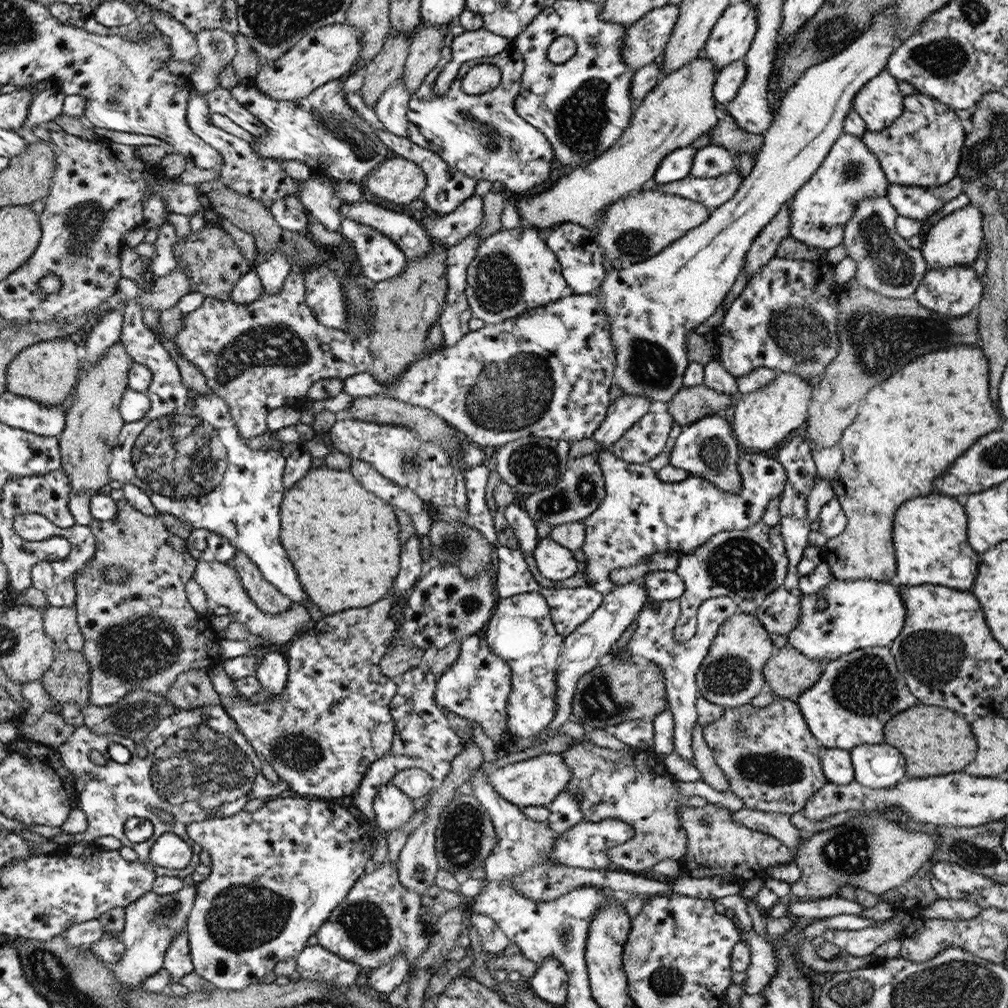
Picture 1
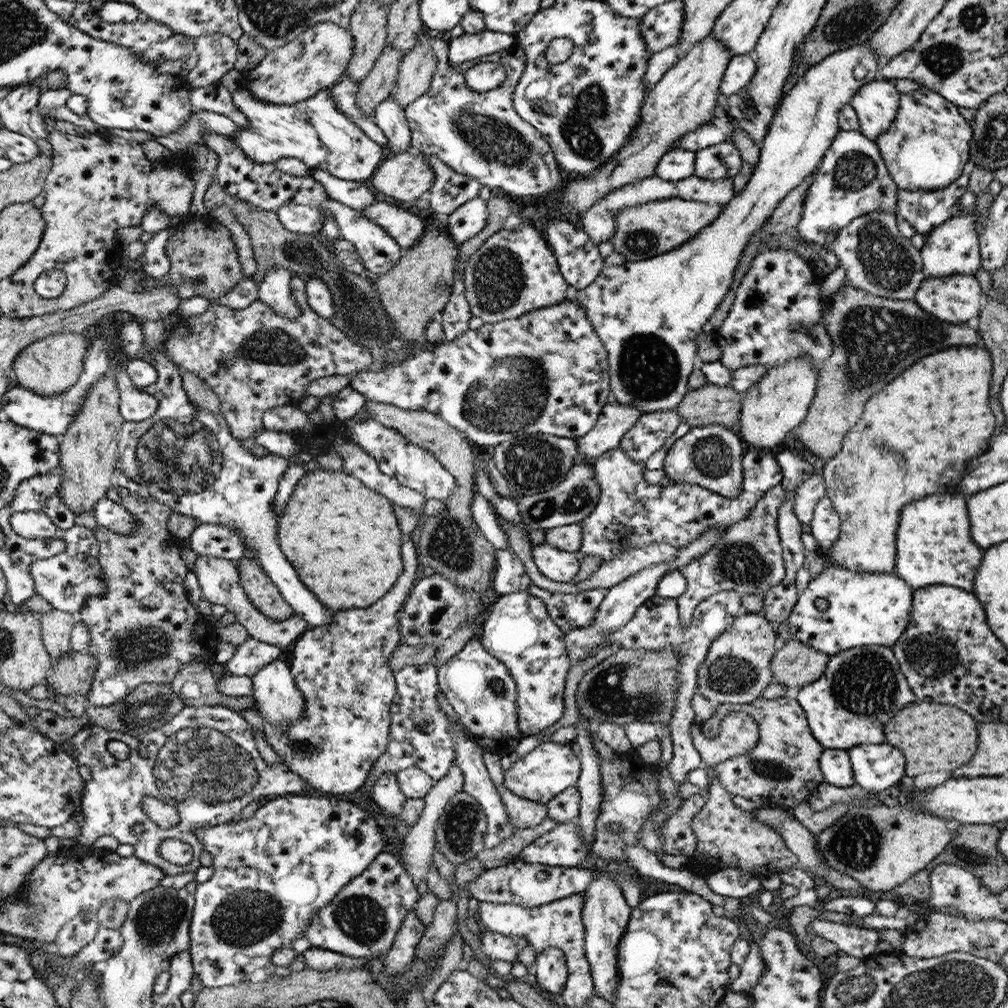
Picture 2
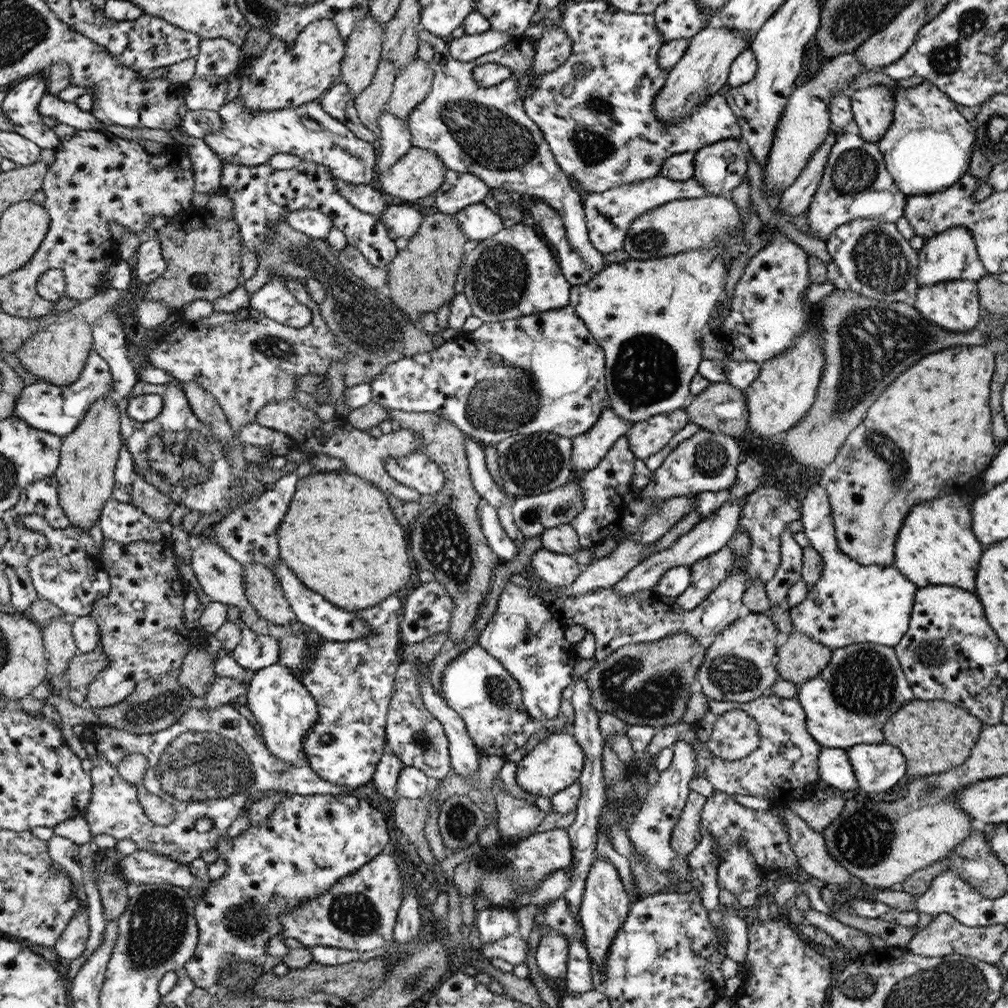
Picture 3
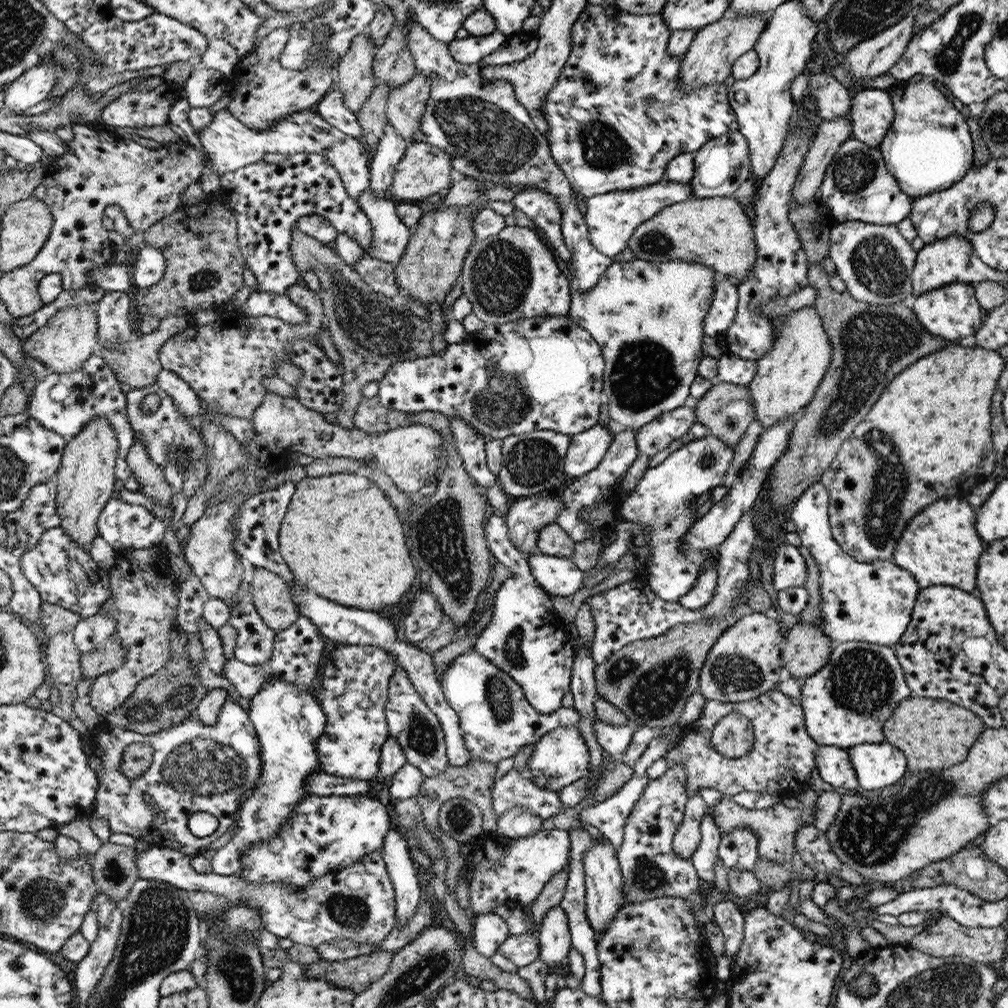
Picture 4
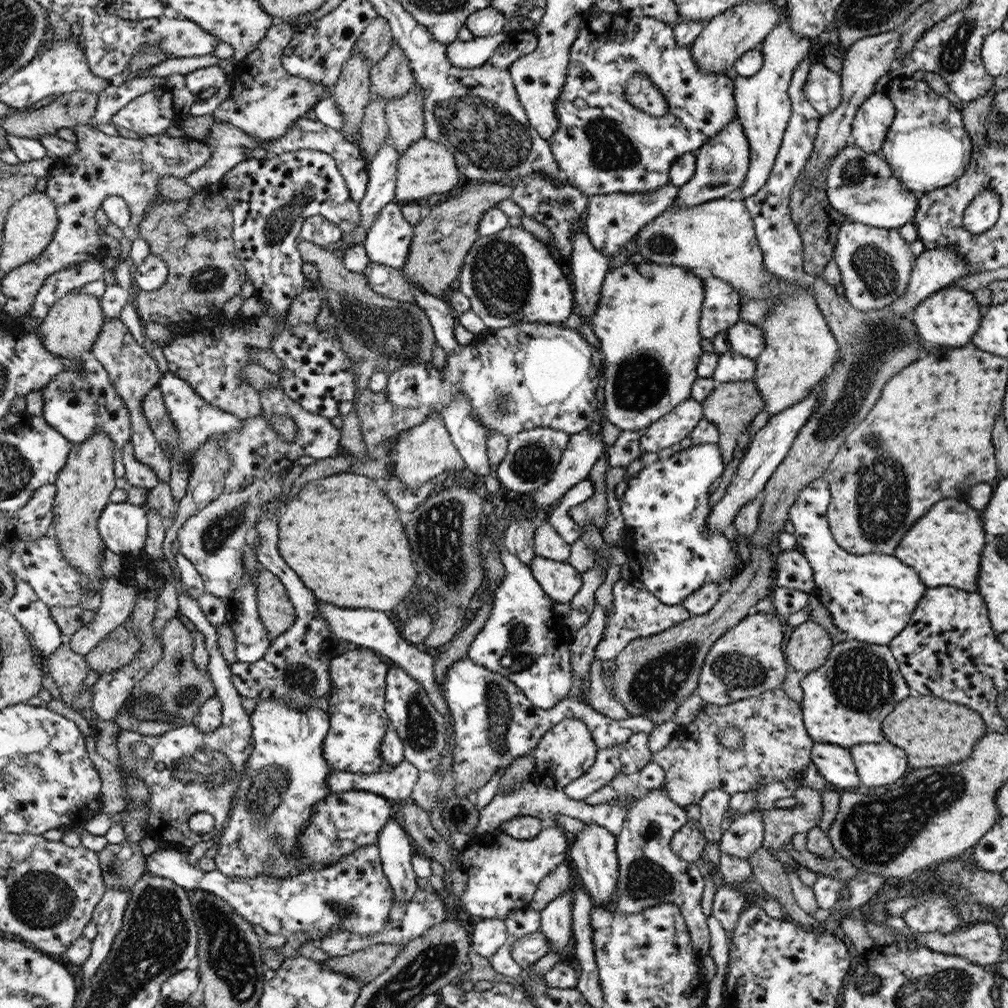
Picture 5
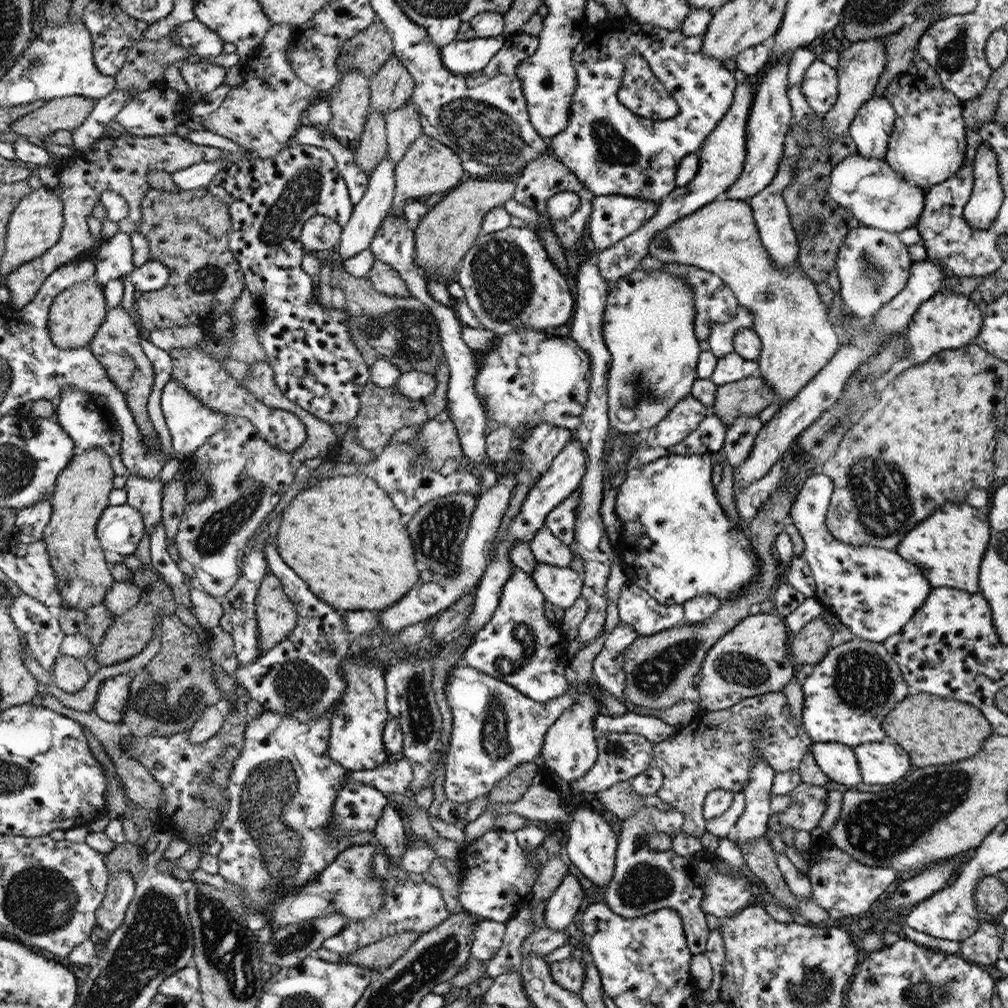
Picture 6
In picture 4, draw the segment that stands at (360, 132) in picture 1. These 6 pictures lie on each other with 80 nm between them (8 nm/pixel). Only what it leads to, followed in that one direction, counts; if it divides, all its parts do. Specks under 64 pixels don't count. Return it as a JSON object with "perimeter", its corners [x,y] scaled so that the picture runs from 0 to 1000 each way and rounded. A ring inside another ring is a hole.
{"perimeter":[[[221,108],[213,113],[210,123],[197,131],[197,139],[208,155],[208,163],[217,175],[250,162],[258,161],[264,153],[292,154],[293,152],[313,152],[323,156],[327,163],[337,172],[338,179],[346,193],[354,194],[367,186],[367,163],[369,152],[353,138],[331,127],[323,121],[314,110],[300,109],[284,117],[277,117],[265,128],[252,129],[240,120],[234,119],[226,109]]]}

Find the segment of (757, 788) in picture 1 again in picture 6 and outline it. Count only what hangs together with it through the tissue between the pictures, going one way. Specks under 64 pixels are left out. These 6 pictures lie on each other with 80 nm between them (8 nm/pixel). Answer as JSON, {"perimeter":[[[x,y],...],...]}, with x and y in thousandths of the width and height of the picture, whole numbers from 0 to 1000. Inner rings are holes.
{"perimeter":[[[777,686],[747,690],[719,703],[702,708],[693,706],[681,721],[673,723],[671,730],[648,739],[647,758],[658,766],[658,777],[651,790],[676,805],[679,813],[675,824],[693,831],[700,824],[696,808],[700,789],[711,782],[737,786],[749,746],[772,768],[792,763],[807,738],[804,730],[788,718]]]}

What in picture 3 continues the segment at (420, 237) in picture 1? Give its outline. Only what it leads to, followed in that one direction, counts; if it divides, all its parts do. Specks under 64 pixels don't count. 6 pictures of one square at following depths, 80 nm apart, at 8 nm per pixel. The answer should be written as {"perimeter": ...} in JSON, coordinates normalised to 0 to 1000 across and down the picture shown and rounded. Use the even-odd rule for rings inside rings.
{"perimeter":[[[385,202],[378,212],[378,218],[384,228],[390,230],[391,235],[403,241],[417,226],[421,212],[420,207],[414,202]]]}

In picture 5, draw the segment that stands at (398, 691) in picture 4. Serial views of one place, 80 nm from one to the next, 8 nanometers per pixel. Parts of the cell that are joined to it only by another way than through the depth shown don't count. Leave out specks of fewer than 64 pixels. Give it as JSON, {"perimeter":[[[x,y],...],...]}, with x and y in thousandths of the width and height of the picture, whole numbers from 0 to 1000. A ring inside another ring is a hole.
{"perimeter":[[[388,661],[383,670],[382,705],[386,719],[401,738],[401,752],[416,765],[432,765],[442,740],[440,710],[431,702],[419,680],[401,664]]]}

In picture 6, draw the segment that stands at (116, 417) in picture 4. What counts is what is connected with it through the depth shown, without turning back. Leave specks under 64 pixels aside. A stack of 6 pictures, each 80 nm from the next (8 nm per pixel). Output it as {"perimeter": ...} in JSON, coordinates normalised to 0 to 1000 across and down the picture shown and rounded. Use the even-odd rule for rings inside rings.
{"perimeter":[[[62,383],[59,393],[60,401],[55,404],[56,417],[72,434],[75,438],[75,449],[99,443],[109,452],[113,470],[125,473],[127,468],[120,453],[120,438],[123,431],[120,429],[120,422],[117,421],[112,405],[107,401],[105,394],[99,390],[77,387],[75,383]]]}

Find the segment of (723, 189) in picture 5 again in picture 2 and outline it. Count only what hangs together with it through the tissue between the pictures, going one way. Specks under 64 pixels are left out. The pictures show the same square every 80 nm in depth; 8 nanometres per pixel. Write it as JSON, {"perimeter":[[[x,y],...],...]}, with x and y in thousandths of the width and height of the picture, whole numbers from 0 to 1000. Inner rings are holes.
{"perimeter":[[[719,140],[689,151],[688,174],[698,179],[728,179],[736,163],[734,150]]]}

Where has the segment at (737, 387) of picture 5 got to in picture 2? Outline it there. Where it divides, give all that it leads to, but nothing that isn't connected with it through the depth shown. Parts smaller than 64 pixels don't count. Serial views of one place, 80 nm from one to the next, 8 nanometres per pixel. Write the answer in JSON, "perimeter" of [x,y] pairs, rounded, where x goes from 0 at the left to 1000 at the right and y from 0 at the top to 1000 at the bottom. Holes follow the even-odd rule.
{"perimeter":[[[702,381],[686,388],[683,387],[670,407],[676,413],[676,419],[686,424],[716,422],[721,426],[726,426],[733,419],[736,394],[735,390],[724,383],[714,384]]]}

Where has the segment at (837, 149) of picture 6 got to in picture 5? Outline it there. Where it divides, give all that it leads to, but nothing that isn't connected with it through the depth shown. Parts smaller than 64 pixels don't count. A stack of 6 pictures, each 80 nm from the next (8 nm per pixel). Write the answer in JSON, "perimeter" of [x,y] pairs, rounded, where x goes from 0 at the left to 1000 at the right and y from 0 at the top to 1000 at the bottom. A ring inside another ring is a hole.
{"perimeter":[[[826,157],[821,159],[821,164],[815,165],[812,176],[808,176],[802,172],[804,159],[800,159],[800,164],[798,164],[798,168],[796,168],[796,172],[792,175],[792,180],[790,180],[790,184],[788,184],[783,194],[785,217],[789,220],[792,232],[794,232],[798,248],[797,265],[803,277],[806,277],[810,273],[813,274],[817,272],[817,265],[828,254],[832,226],[837,221],[845,219],[841,214],[837,214],[834,210],[826,208],[824,202],[821,200],[818,189],[819,175],[821,175],[821,167],[823,167],[825,161],[827,161]]]}

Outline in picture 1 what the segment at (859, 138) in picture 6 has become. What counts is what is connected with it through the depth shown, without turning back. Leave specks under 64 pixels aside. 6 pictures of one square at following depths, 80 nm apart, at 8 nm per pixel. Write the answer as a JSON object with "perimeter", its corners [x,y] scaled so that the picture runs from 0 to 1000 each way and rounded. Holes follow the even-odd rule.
{"perimeter":[[[876,68],[849,92],[845,108],[859,123],[859,131],[875,131],[895,114],[896,97],[897,95],[891,90],[891,79],[883,73],[883,70]]]}

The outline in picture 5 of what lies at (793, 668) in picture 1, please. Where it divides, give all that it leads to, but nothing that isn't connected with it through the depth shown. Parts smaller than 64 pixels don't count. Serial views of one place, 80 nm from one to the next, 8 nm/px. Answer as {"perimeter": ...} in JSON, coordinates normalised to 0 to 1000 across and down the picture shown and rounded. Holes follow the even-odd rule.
{"perimeter":[[[804,615],[787,624],[778,650],[781,659],[799,670],[819,658],[827,636],[815,621]]]}

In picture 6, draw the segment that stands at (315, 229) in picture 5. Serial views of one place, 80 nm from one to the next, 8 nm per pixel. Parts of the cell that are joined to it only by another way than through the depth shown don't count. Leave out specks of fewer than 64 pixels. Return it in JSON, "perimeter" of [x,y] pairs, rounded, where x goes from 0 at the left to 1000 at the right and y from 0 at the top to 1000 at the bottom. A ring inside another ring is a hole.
{"perimeter":[[[320,212],[312,213],[303,221],[299,240],[306,250],[330,251],[337,239],[339,224]]]}

